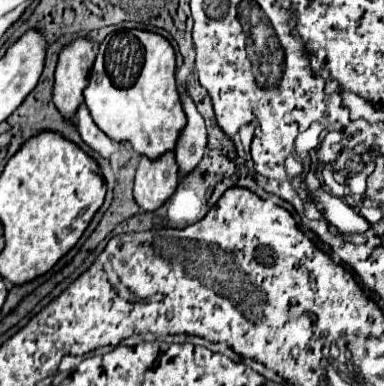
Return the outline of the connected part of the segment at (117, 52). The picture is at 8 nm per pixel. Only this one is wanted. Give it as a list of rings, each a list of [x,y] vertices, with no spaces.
[[[122,30],[104,38],[90,72],[90,84],[84,90],[84,104],[88,106],[94,124],[114,142],[128,142],[138,156],[156,160],[166,152],[174,152],[182,128],[186,126],[186,114],[180,104],[174,68],[174,48],[160,34],[146,30]]]

